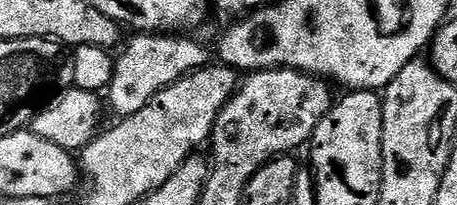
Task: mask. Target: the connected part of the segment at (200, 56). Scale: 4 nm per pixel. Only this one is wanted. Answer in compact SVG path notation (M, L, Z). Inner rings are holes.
M139 33L128 43L122 46L123 54L115 57L115 70L113 71L113 79L109 86L109 94L111 93L111 101L109 97L109 105L119 112L120 118L133 115L137 111L141 111L141 107L145 107L149 103L149 99L153 99L153 95L157 95L165 87L169 87L173 83L177 83L187 73L193 73L196 69L203 68L208 64L207 49L203 45L198 45L195 41L190 41L187 35L168 35L165 33Z

